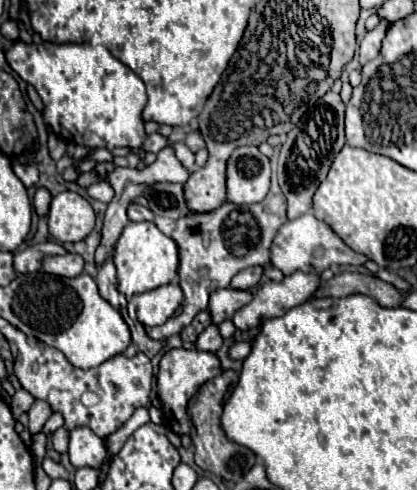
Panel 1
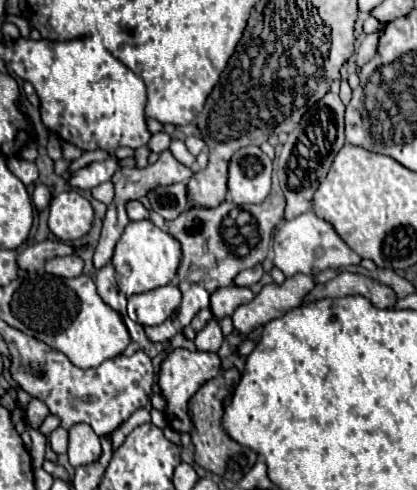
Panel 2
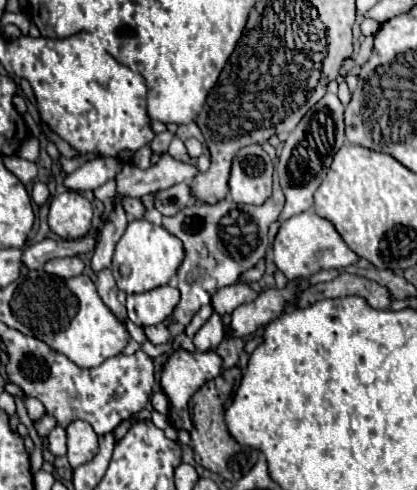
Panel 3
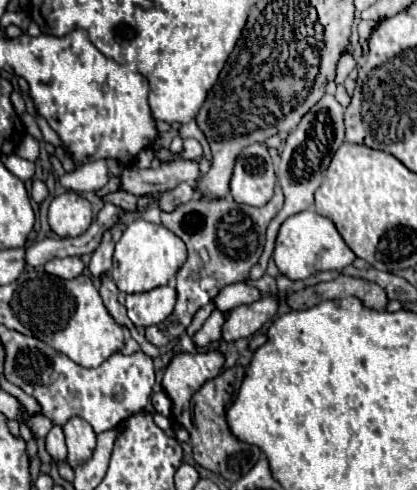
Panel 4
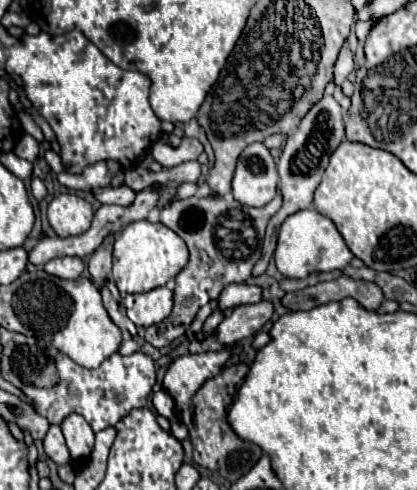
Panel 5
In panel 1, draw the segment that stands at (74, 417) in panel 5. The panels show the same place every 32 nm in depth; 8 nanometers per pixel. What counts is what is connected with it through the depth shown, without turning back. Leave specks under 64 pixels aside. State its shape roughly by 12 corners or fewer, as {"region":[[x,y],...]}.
{"region":[[88,426],[70,430],[72,466],[96,468],[106,456]]}

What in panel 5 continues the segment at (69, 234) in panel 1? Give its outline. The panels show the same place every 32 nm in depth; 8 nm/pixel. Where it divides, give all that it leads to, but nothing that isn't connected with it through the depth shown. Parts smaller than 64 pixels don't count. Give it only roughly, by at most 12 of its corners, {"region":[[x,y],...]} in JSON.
{"region":[[76,194],[48,204],[48,220],[58,236],[90,228],[92,206]]}

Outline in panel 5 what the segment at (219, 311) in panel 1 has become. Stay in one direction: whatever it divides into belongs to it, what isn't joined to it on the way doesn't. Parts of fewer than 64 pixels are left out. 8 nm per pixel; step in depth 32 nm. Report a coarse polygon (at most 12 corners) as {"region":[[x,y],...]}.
{"region":[[230,284],[218,298],[220,310],[258,304],[262,288]]}

